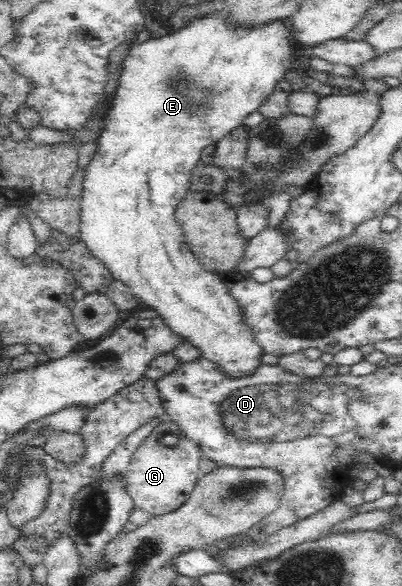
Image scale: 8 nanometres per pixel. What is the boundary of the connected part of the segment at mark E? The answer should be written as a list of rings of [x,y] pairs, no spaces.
[[[207,16],[204,19],[194,20],[185,28],[179,29],[177,32],[162,36],[156,39],[149,39],[142,43],[133,44],[128,51],[128,55],[124,57],[123,67],[118,80],[118,88],[116,89],[116,97],[112,102],[111,107],[106,114],[104,120],[104,129],[101,130],[98,138],[97,153],[93,156],[89,164],[82,172],[82,197],[80,199],[80,240],[85,243],[89,253],[99,259],[112,274],[112,278],[120,280],[131,289],[132,295],[139,302],[147,304],[149,309],[153,309],[159,313],[161,319],[169,330],[181,337],[185,342],[197,348],[199,356],[205,360],[209,360],[211,364],[215,364],[216,368],[223,375],[231,377],[231,379],[240,379],[249,376],[261,366],[261,357],[263,356],[262,346],[254,337],[250,324],[246,323],[240,304],[231,296],[228,281],[221,281],[219,275],[215,275],[212,271],[207,271],[195,258],[195,255],[187,249],[185,241],[183,241],[183,232],[175,220],[174,212],[176,206],[185,198],[190,188],[190,174],[195,165],[199,163],[199,159],[205,148],[215,145],[231,130],[238,128],[243,120],[250,114],[258,111],[270,95],[275,91],[276,85],[282,79],[286,79],[289,73],[289,66],[293,61],[291,56],[290,44],[291,32],[285,20],[275,21],[271,24],[261,25],[253,29],[243,29],[243,27],[227,27],[223,23],[222,16]]]

